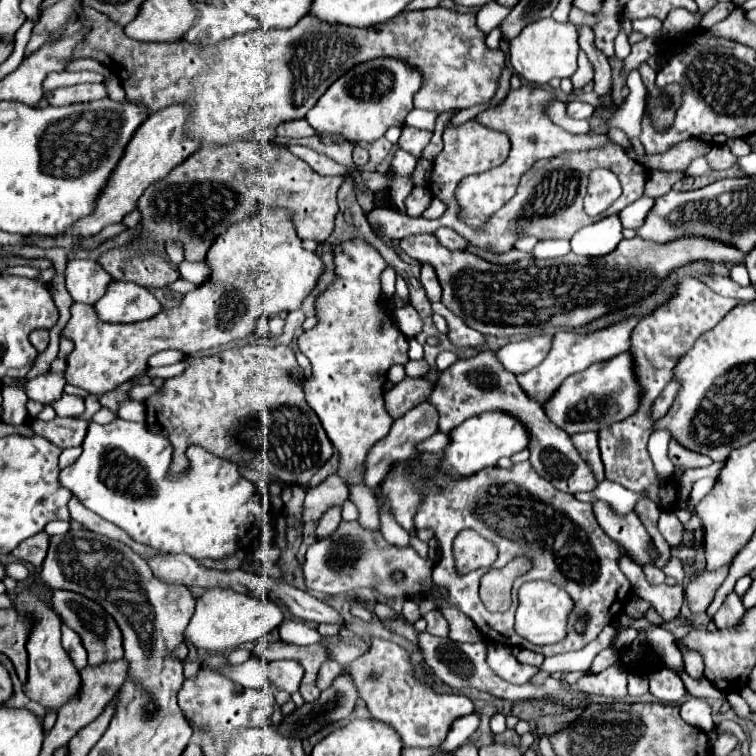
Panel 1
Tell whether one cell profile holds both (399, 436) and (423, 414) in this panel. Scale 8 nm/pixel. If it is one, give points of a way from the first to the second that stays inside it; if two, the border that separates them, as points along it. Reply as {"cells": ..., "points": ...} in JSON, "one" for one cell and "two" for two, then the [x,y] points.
{"cells":"one","points":[[407,423]]}

